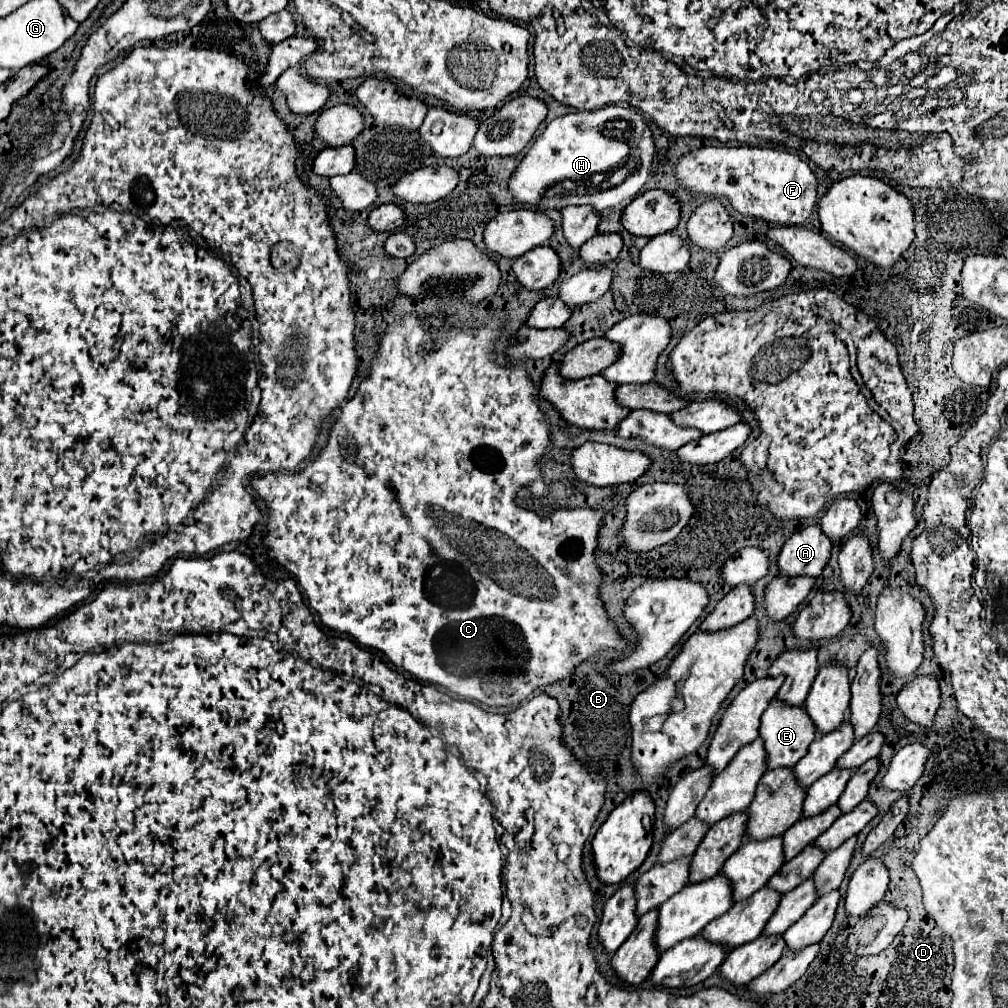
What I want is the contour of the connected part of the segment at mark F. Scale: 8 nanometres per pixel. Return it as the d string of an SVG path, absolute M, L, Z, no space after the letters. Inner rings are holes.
M699 148L697 152L685 154L677 162L675 178L679 186L691 192L729 200L737 212L763 218L767 222L791 226L801 224L811 216L817 204L817 178L813 176L807 162L803 162L797 154L769 148Z

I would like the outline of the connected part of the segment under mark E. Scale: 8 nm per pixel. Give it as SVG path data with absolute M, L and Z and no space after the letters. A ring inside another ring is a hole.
M773 698L769 708L765 710L761 718L761 738L765 740L765 750L767 750L767 762L769 770L779 768L779 766L795 766L809 750L809 744L815 740L817 730L815 724L811 722L807 710L803 706L789 706L785 702L779 702L779 698Z

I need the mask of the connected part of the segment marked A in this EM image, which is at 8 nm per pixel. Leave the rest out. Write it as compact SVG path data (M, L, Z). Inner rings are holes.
M811 524L795 532L779 554L781 576L813 576L817 578L831 558L831 540L819 524Z

